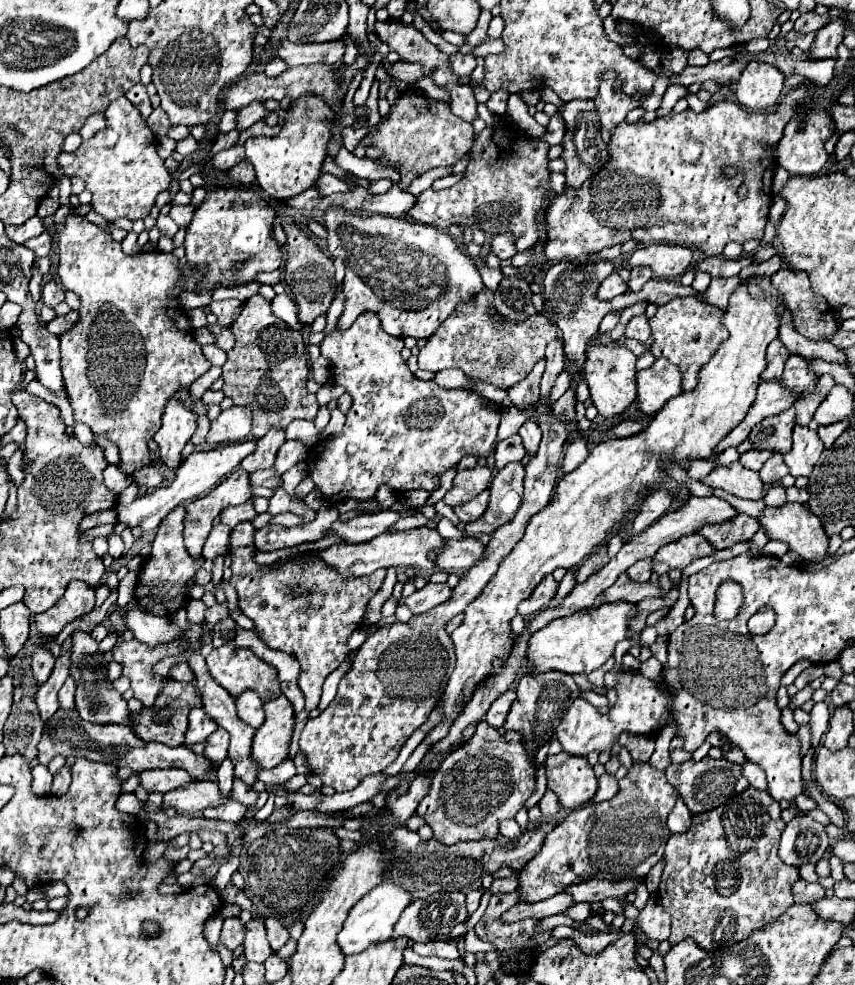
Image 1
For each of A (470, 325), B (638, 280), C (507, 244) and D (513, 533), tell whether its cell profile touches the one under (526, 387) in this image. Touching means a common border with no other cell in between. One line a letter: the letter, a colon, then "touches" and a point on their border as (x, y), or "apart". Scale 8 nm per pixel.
A: touches (526, 375)
B: apart
C: apart
D: touches (540, 381)

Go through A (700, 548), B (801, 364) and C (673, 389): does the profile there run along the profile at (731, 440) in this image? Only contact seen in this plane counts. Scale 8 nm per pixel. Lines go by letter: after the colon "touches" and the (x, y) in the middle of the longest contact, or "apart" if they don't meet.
A: apart
B: touches (787, 390)
C: apart

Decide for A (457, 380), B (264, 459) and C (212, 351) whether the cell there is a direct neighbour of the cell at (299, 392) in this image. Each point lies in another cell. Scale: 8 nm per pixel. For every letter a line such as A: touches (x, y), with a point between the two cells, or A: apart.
A: apart
B: touches (270, 429)
C: touches (226, 359)

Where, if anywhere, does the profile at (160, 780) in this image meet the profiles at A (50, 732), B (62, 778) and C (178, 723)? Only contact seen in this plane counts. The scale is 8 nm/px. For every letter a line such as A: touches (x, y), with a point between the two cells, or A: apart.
A: touches (171, 768)
B: apart
C: apart

